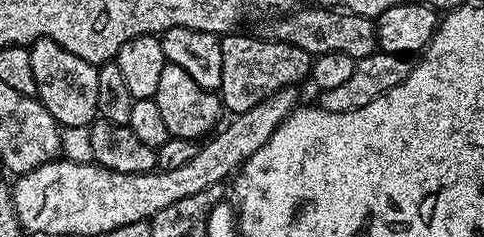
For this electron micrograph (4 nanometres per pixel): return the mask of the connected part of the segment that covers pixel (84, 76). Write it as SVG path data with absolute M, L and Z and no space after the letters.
M39 38L30 46L30 68L34 68L35 97L61 126L89 127L98 115L98 69L93 63L66 52L62 44Z

